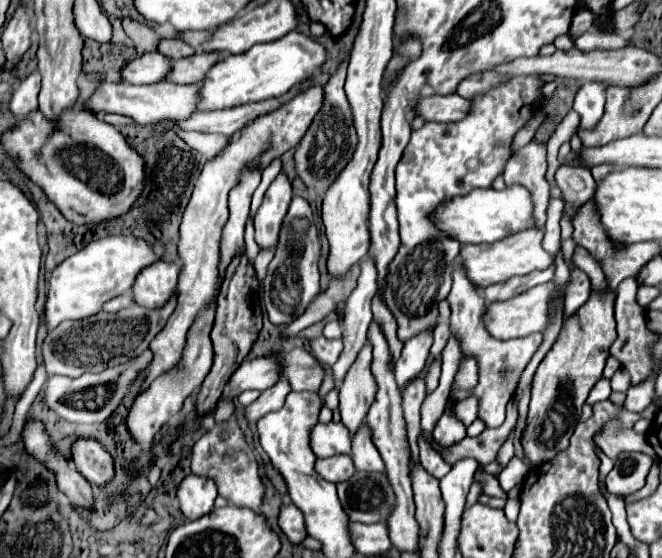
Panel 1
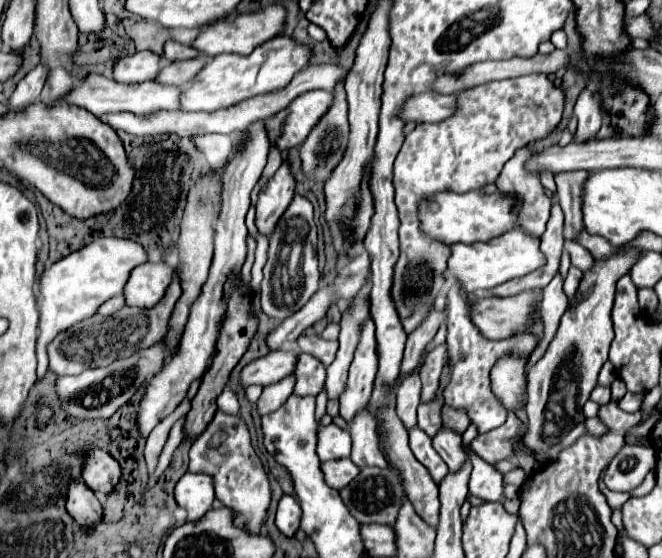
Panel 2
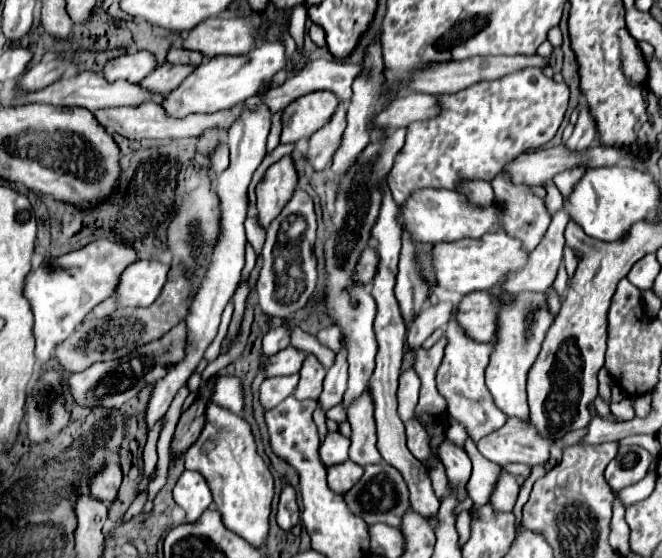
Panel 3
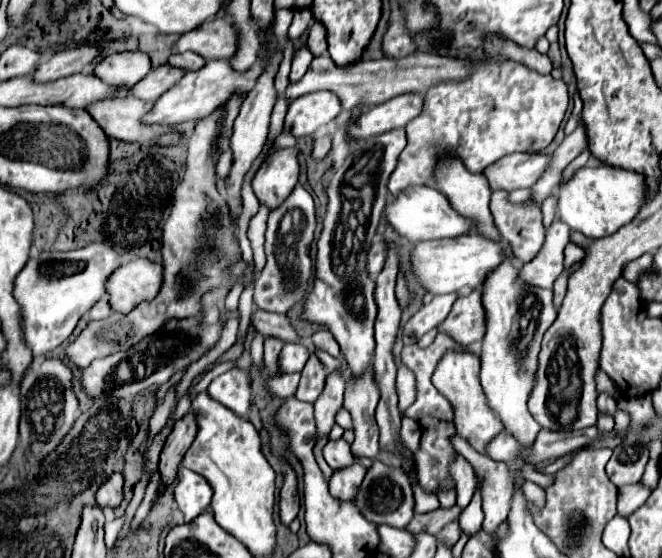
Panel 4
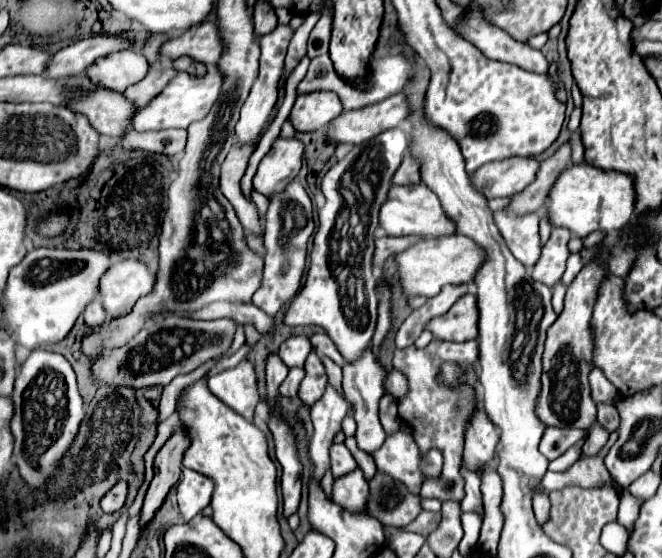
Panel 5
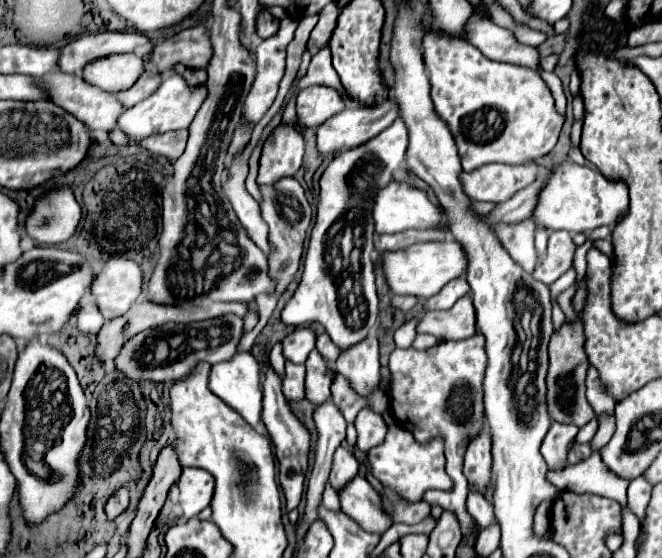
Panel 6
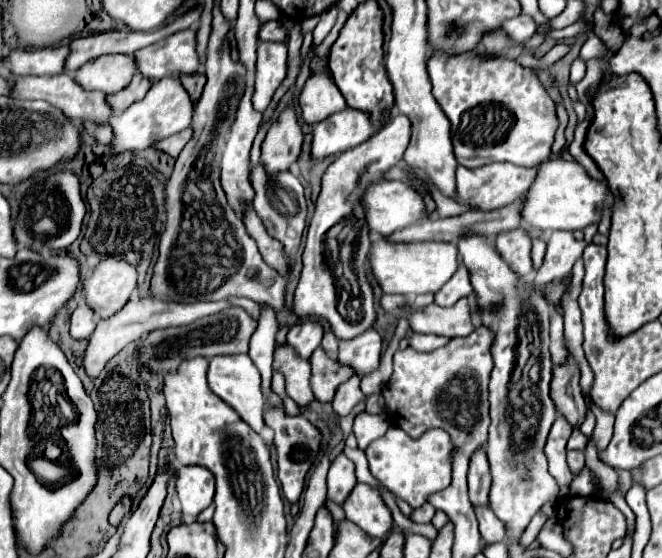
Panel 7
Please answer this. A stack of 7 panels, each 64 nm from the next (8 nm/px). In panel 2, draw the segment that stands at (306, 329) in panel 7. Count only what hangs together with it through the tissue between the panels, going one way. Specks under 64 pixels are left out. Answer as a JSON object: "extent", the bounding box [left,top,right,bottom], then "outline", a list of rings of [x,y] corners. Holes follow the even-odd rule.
{"extent":[240,350,298,386],"outline":[[[276,350],[276,352],[268,352],[266,356],[250,362],[242,374],[240,380],[244,386],[250,384],[272,384],[274,380],[282,380],[286,376],[290,376],[296,368],[298,362],[298,354],[296,352],[284,352],[284,350]]]}

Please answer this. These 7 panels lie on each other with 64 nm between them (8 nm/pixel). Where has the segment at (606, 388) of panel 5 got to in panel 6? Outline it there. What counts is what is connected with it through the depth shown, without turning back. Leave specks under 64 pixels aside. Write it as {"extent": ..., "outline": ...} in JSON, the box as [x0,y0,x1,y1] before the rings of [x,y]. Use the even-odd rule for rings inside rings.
{"extent":[586,366,616,418],"outline":[[[588,366],[588,372],[586,372],[586,400],[592,406],[596,418],[614,414],[614,404],[616,402],[602,390],[596,368],[590,368],[590,366]]]}

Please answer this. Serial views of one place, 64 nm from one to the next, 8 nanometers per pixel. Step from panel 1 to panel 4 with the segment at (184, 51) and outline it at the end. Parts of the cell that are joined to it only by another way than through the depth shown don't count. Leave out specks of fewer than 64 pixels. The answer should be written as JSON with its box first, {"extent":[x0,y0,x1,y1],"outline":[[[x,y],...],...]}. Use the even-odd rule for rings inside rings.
{"extent":[170,52,204,70],"outline":[[[184,52],[184,54],[172,54],[170,56],[170,66],[182,68],[182,70],[200,70],[204,66],[204,58],[196,56],[194,52]]]}

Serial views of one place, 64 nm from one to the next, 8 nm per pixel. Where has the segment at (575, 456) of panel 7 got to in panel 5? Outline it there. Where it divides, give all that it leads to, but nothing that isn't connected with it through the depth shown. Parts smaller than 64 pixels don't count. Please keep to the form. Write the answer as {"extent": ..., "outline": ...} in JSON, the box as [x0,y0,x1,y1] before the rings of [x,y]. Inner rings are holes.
{"extent":[580,424,610,456],"outline":[[[594,424],[594,426],[590,428],[590,432],[592,432],[592,434],[590,434],[588,440],[584,442],[580,456],[594,456],[594,454],[605,445],[610,436],[608,431],[598,426],[598,424]]]}

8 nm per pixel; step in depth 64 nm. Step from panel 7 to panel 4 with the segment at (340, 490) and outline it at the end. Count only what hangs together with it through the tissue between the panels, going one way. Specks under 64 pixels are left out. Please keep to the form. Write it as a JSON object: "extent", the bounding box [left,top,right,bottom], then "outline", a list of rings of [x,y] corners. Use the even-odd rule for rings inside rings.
{"extent":[324,440,354,470],"outline":[[[344,440],[328,442],[324,446],[324,460],[330,464],[332,470],[342,470],[342,468],[348,468],[354,464],[354,456],[350,452],[350,446]]]}

